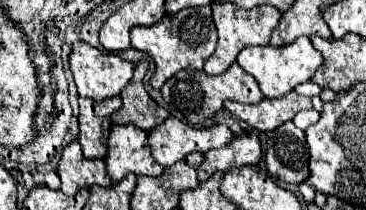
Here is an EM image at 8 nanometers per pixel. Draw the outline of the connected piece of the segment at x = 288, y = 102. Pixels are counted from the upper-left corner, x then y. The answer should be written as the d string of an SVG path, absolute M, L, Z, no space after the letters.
M296 91L286 93L280 99L262 99L256 105L244 105L244 103L234 103L226 101L224 105L232 115L240 117L248 125L252 125L258 131L272 131L280 127L282 123L290 121L298 111L310 109L312 103L308 97L298 95Z

